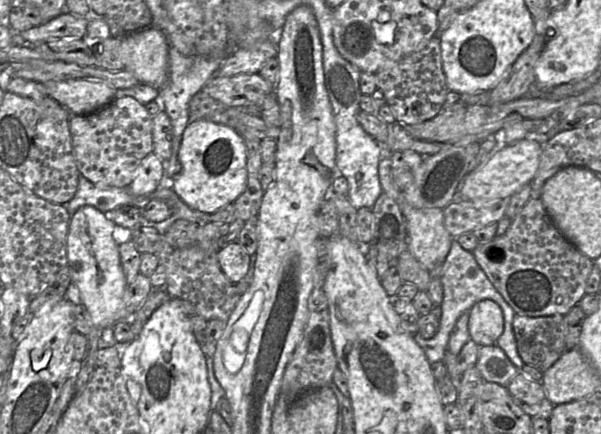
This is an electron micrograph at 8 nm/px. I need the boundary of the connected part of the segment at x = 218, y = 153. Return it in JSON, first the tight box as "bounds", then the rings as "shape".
{"bounds":[172,120,247,214],"shape":[[[207,120],[190,121],[179,148],[180,172],[172,179],[172,188],[190,208],[213,214],[244,192],[247,183],[247,148],[244,138],[234,129]]]}

